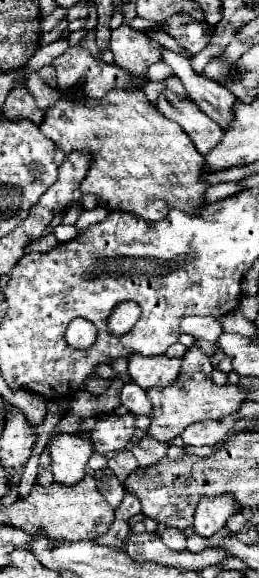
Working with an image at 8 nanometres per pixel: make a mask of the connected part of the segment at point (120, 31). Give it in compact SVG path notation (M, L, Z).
M122 24L112 30L112 54L120 68L136 76L144 76L148 64L160 60L160 44L146 32L138 32L128 24Z

